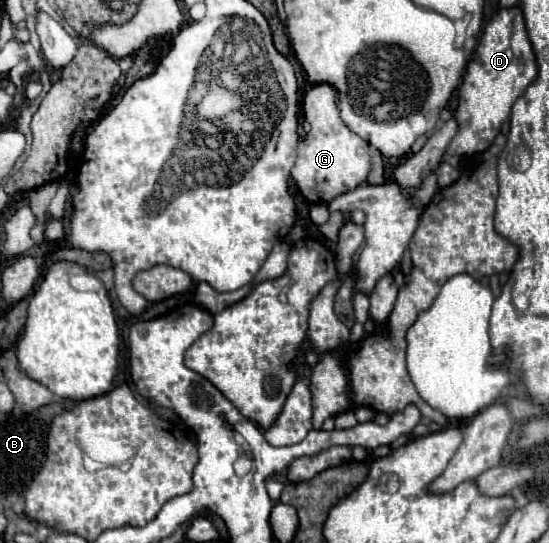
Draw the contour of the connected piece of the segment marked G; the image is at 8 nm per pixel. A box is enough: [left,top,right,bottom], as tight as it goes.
[292,84,370,202]

